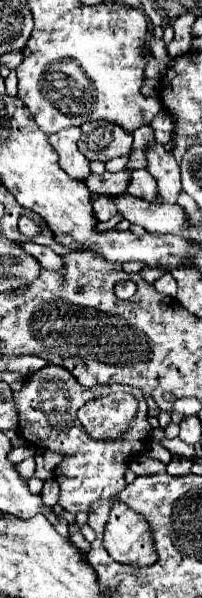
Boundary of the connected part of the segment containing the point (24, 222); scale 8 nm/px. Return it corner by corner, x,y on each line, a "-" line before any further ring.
26,215
21,216
19,219
18,229
28,239
32,239
41,232
40,224
33,221

